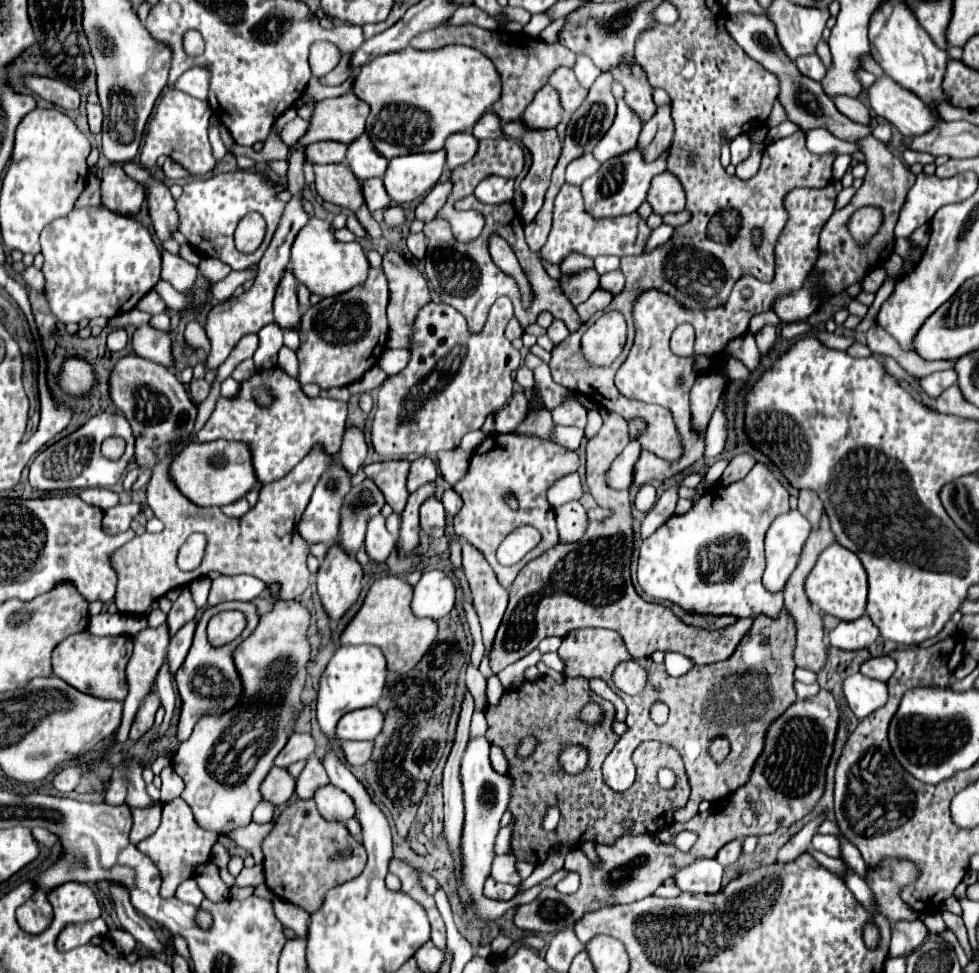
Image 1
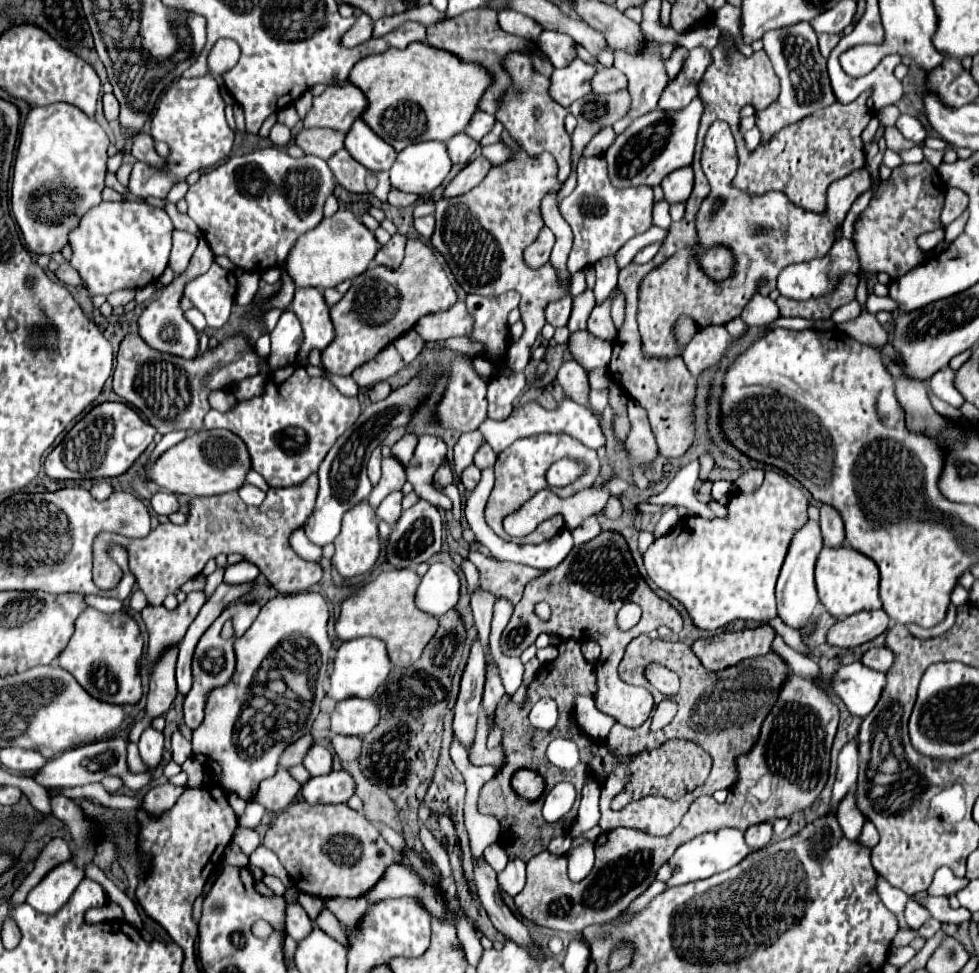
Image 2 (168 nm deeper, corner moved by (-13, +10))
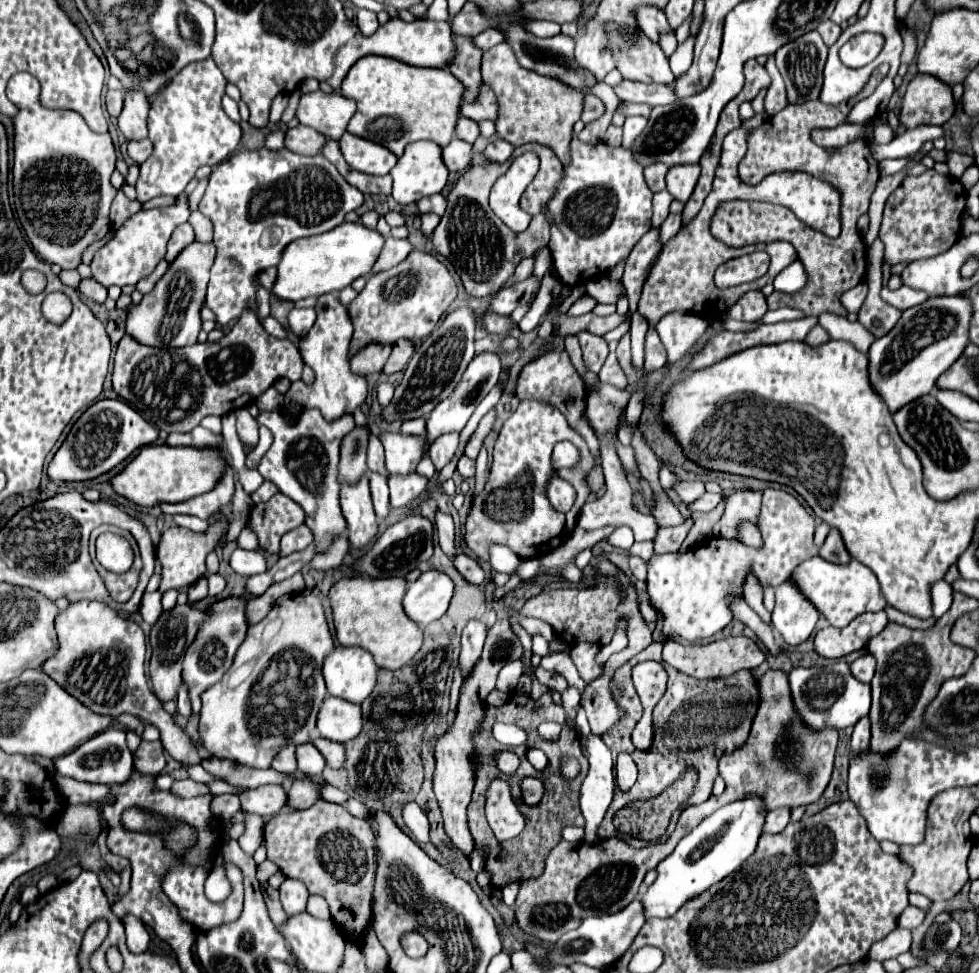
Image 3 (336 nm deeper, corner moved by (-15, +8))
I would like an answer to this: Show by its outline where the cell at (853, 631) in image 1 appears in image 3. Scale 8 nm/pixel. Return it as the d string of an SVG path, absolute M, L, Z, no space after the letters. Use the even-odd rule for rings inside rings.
M884 611L864 613L864 615L858 615L850 625L842 629L836 629L836 627L820 629L816 633L814 645L822 657L838 659L852 651L862 649L868 643L868 639L876 637L886 625L888 625L888 617Z

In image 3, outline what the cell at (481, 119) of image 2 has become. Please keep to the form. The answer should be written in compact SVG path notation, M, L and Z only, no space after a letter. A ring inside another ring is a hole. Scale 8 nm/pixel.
M460 117L460 119L458 119L458 125L456 125L456 135L458 135L458 139L462 139L462 141L474 143L474 141L480 137L480 127L478 127L476 121L466 119L466 117Z

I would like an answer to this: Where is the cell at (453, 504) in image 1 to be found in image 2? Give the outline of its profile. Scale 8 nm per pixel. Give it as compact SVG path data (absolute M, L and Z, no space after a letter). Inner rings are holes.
M468 465L468 467L462 471L460 481L464 483L464 487L466 487L468 491L472 491L472 489L476 487L476 483L480 481L480 469L478 469L476 465Z

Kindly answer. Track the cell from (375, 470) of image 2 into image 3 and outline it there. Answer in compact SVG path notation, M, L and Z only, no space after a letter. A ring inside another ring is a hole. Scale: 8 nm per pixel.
M368 473L368 481L370 481L370 489L372 489L372 501L374 501L376 515L378 517L386 517L388 511L390 511L386 477L380 475L380 473Z

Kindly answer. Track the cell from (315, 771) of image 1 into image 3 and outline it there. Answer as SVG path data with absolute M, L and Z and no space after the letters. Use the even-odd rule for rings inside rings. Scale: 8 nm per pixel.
M302 743L296 747L296 759L298 759L298 771L310 777L320 777L322 769L326 765L324 757L312 743Z

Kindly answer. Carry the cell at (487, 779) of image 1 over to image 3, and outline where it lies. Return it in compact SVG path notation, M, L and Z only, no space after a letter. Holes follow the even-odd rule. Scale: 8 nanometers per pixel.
M512 661L512 663L506 663L502 669L500 669L500 673L498 673L498 679L496 679L496 689L498 691L502 691L502 693L512 693L514 691L514 685L516 685L516 681L518 681L518 677L520 675L524 675L526 673L526 665L524 665L524 661Z

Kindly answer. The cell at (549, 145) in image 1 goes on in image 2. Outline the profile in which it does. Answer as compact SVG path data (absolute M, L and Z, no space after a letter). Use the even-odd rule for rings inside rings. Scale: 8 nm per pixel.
M508 53L506 61L504 61L506 71L510 73L512 85L506 89L506 93L502 93L502 97L498 99L498 113L496 119L502 121L504 129L510 133L510 137L532 157L544 151L550 151L558 163L558 179L564 183L570 175L570 151L572 151L572 143L570 143L570 135L564 129L564 119L568 115L568 109L558 105L548 89L550 89L550 79L540 75L538 71L534 71L532 59L528 55L522 53Z

